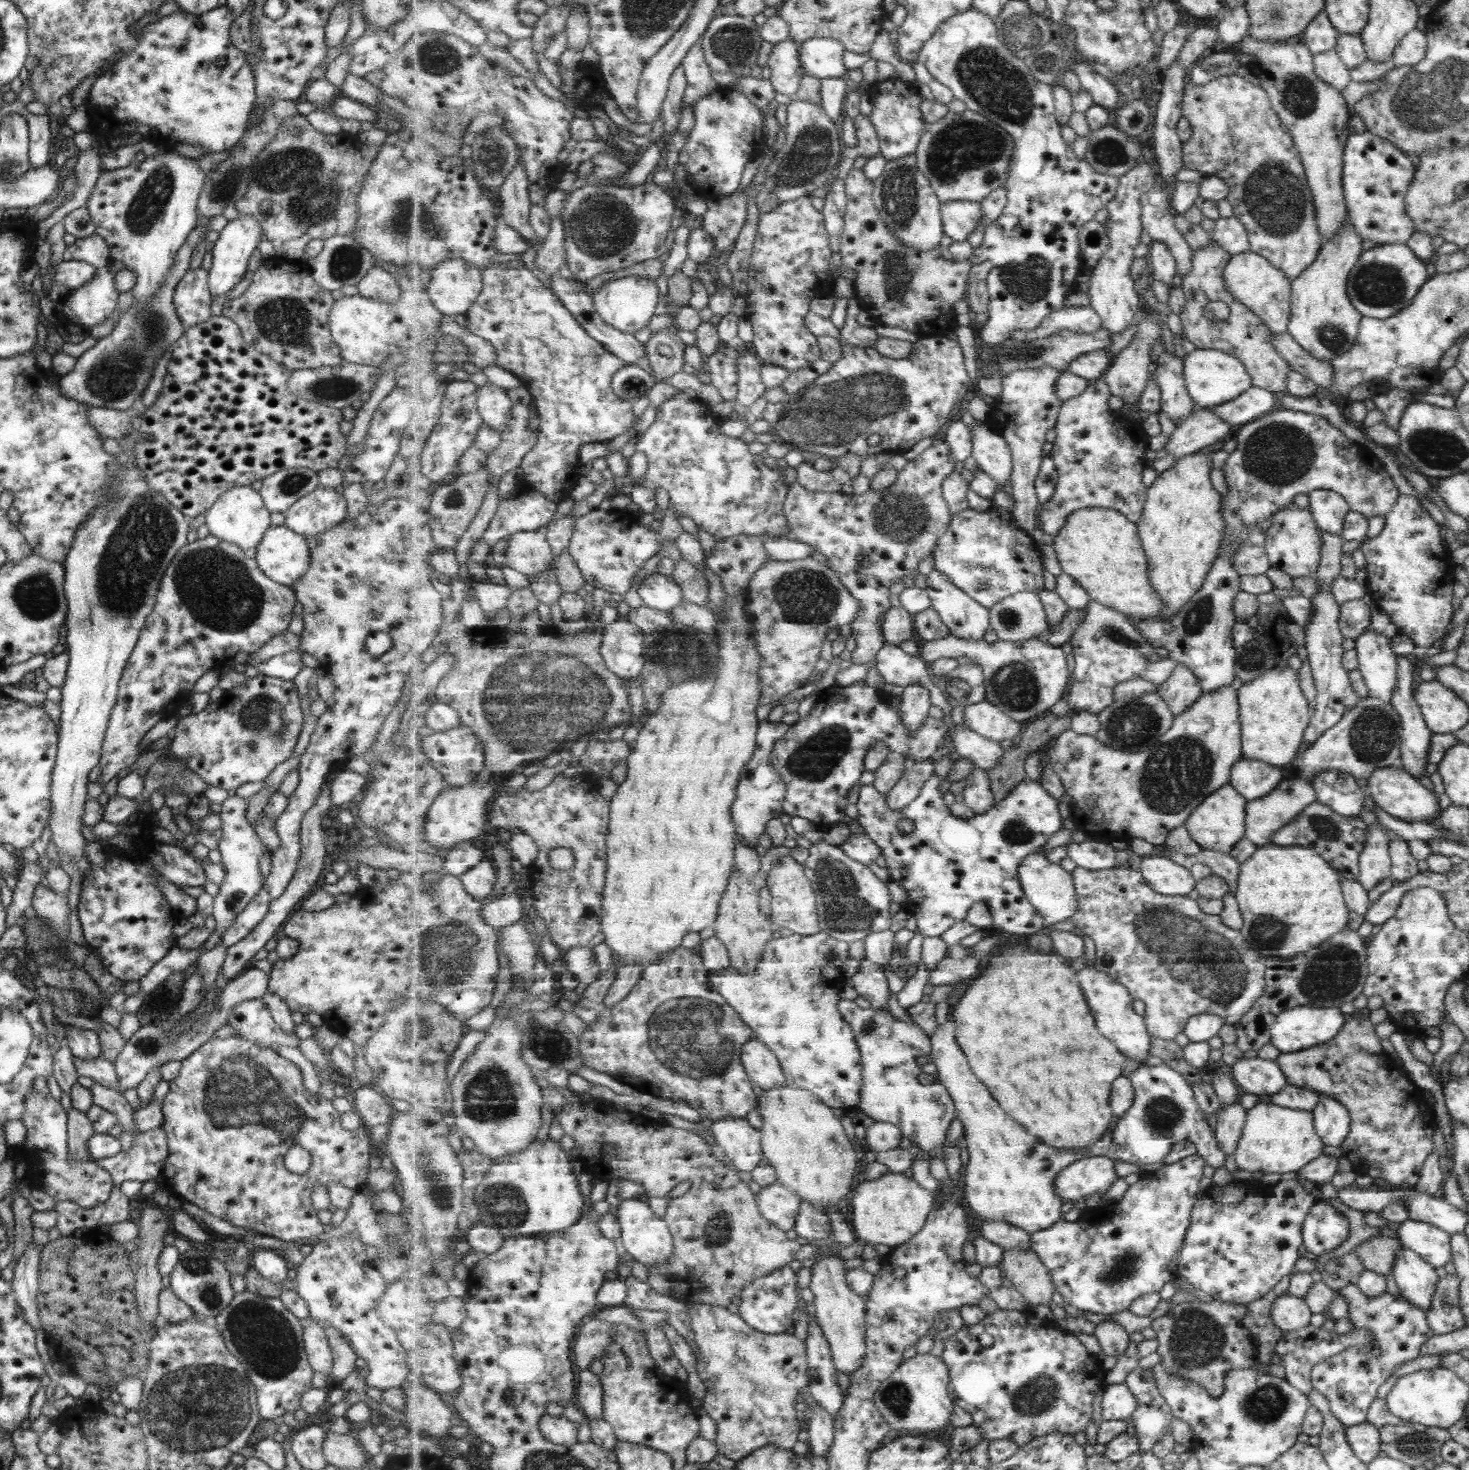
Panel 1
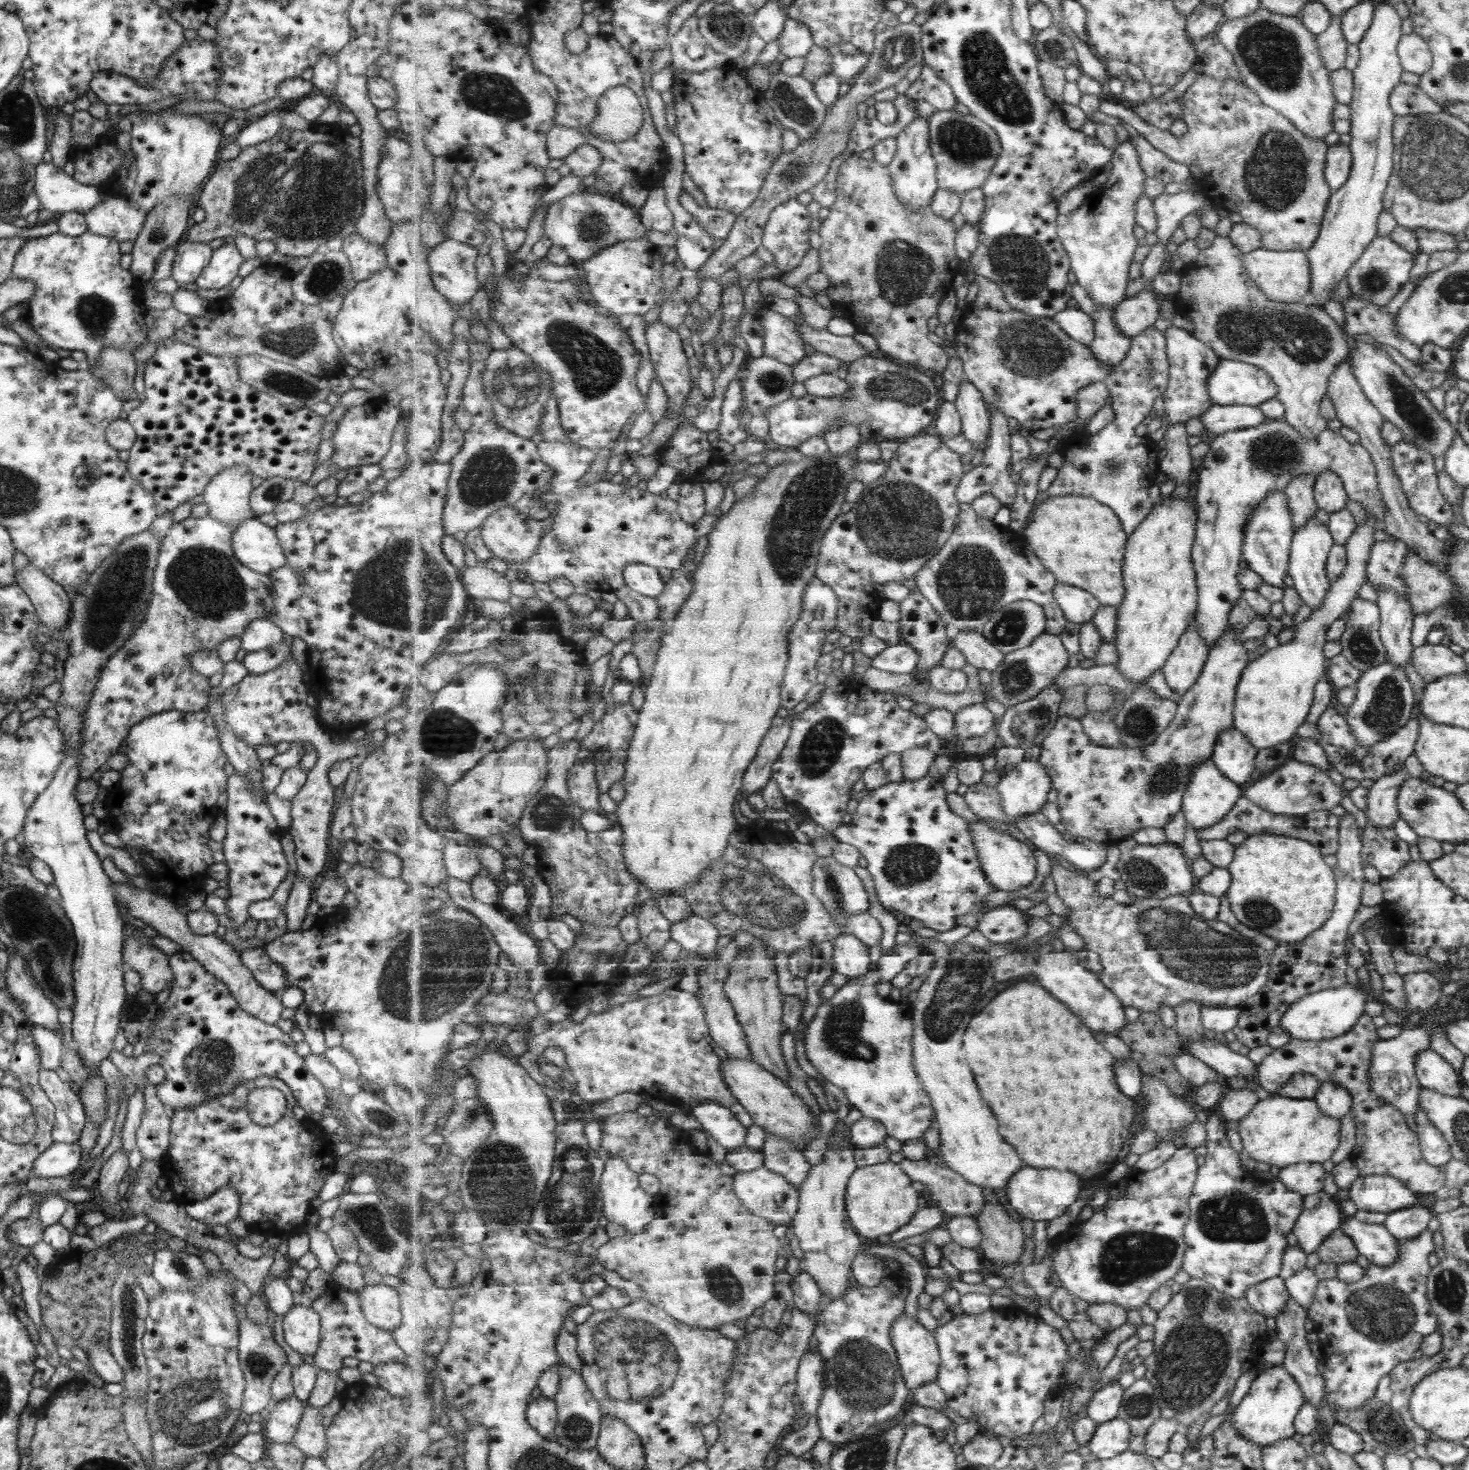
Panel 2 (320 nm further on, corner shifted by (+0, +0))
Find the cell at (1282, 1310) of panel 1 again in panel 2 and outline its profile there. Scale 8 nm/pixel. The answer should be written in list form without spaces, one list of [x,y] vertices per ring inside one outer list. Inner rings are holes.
[[[1278,1277],[1258,1282],[1249,1288],[1243,1297],[1254,1311],[1273,1318],[1289,1299],[1284,1280]]]

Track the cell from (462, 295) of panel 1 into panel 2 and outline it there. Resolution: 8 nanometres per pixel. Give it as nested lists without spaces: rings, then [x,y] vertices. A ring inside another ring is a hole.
[[[448,238],[430,253],[432,282],[451,306],[469,306],[477,294],[477,256],[477,247]]]

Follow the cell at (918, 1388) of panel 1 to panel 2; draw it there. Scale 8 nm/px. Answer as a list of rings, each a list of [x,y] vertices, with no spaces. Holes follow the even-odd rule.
[[[903,1313],[897,1317],[897,1322],[892,1328],[892,1340],[898,1352],[898,1358],[904,1374],[908,1389],[914,1392],[924,1384],[936,1381],[940,1374],[942,1363],[940,1346],[934,1332],[929,1332],[923,1324],[919,1324],[915,1317]]]

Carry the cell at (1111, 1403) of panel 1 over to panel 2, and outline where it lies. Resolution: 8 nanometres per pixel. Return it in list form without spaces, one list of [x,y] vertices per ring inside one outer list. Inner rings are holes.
[[[1117,1380],[1099,1389],[1086,1407],[1087,1416],[1099,1424],[1113,1420],[1119,1414],[1125,1393]]]

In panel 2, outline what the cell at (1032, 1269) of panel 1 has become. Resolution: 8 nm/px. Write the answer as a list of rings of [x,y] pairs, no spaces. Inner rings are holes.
[[[989,1202],[975,1220],[984,1236],[979,1250],[985,1261],[1001,1267],[1016,1265],[1020,1269],[1019,1258],[1025,1252],[1026,1238],[1022,1224],[1013,1220],[1001,1206]]]

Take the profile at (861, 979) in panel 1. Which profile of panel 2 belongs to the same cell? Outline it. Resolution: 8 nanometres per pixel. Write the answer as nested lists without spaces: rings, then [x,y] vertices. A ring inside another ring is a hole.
[[[843,933],[833,940],[833,968],[848,979],[864,977],[871,969],[869,946],[854,934]]]

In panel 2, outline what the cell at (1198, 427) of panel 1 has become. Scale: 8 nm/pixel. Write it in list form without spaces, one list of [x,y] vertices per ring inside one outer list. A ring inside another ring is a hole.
[[[1212,404],[1201,413],[1206,433],[1219,436],[1227,431],[1259,426],[1265,418],[1256,406]]]

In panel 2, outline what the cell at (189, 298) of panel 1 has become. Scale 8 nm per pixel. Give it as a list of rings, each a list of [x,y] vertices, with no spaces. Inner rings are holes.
[[[182,240],[175,249],[175,258],[171,268],[171,276],[179,288],[193,283],[201,274],[201,270],[208,266],[212,256],[212,249],[207,243],[195,243]]]

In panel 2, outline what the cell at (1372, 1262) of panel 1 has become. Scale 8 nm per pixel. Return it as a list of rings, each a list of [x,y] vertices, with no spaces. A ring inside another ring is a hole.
[[[1340,1229],[1333,1230],[1318,1247],[1315,1254],[1319,1257],[1320,1263],[1331,1262],[1335,1265],[1345,1262],[1355,1263],[1355,1258],[1359,1255],[1353,1241]]]

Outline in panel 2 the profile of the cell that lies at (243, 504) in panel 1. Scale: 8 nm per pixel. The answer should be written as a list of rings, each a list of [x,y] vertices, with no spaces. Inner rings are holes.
[[[233,465],[214,474],[203,487],[201,498],[207,505],[207,516],[232,530],[253,518],[248,505],[252,474],[243,465]]]

